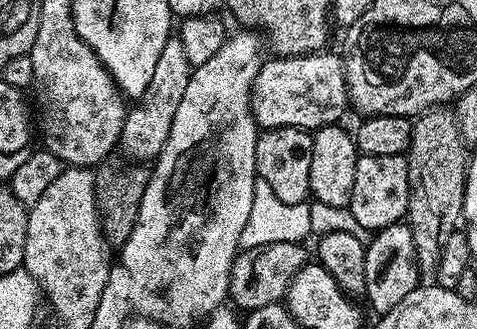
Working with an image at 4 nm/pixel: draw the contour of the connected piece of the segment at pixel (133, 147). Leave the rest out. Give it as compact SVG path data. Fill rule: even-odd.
M176 36L169 37L167 44L163 44L163 52L159 52L159 61L155 63L155 73L151 75L151 84L147 84L147 92L135 99L125 115L119 150L125 153L122 155L126 159L137 164L149 164L161 155L167 136L171 136L171 124L175 124L175 112L183 100L190 73L183 44Z

